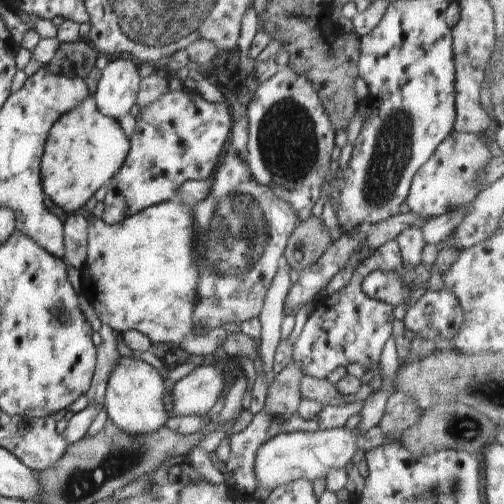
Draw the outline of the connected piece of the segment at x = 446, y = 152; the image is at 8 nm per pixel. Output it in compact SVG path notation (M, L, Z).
M453 130L414 175L406 204L421 219L439 217L445 212L465 208L487 187L485 184L481 185L477 179L491 157L487 140L483 137Z

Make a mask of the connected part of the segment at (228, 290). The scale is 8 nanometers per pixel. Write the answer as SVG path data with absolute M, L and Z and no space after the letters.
M227 152L220 160L218 166L215 168L213 175L211 176L212 182L209 193L206 198L203 198L200 202L197 202L191 207L191 213L193 216L193 256L198 262L199 271L197 272L197 299L195 300L195 307L192 313L193 331L197 335L207 334L212 328L227 327L230 329L236 329L242 322L246 320L252 320L254 317L258 317L263 307L266 291L272 282L274 276L277 273L277 266L280 260L283 259L283 252L288 242L290 233L296 228L299 220L295 215L296 207L290 203L281 199L275 190L267 187L266 185L258 184L253 176L249 172L248 165L245 163L243 157L236 153Z

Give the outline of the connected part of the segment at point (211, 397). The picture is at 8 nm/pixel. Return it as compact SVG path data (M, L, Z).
M211 360L199 361L188 375L178 380L171 390L172 414L205 416L216 404L228 381L226 370Z

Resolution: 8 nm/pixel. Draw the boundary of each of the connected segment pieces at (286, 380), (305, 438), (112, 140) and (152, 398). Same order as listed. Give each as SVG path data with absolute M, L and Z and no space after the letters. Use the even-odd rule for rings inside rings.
M293 360L269 384L263 409L269 415L280 419L287 419L296 413L302 399L299 384L303 376L300 363Z
M345 427L325 431L296 431L277 434L274 438L261 444L256 451L253 462L256 488L262 486L262 488L268 488L268 490L274 490L277 486L295 481L296 479L313 482L317 478L325 478L332 469L347 469L351 466L351 458L356 450L356 446L358 448L361 447L361 443L364 441L366 435L368 434L364 434L363 436L358 435L357 428L350 431Z
M88 95L80 104L58 117L47 134L41 156L41 183L46 197L62 210L76 212L98 188L121 170L129 150L129 138L119 121L103 115L93 95Z
M120 356L110 371L103 400L103 406L112 422L131 435L146 434L164 427L171 413L164 410L162 403L166 392L163 381L156 367L136 357Z

